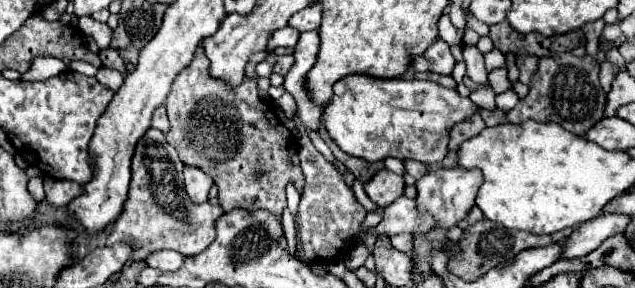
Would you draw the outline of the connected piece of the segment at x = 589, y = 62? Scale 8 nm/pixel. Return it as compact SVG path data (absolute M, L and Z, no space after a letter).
M570 52L542 56L538 60L538 70L532 76L526 98L506 112L506 120L510 124L520 124L524 120L556 122L572 134L586 134L586 130L604 118L606 92L598 82L598 70L600 68L592 56L578 58Z

